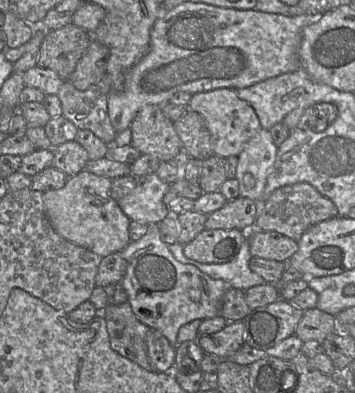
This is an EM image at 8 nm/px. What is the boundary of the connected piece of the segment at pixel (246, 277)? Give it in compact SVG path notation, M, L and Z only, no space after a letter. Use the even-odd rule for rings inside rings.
M247 241L242 245L238 255L232 261L224 264L202 264L189 259L183 253L183 245L179 243L169 244L168 248L182 264L194 266L212 279L226 281L232 288L245 292L253 286L266 283L261 276L253 272L249 267L252 256L249 251L249 242Z

